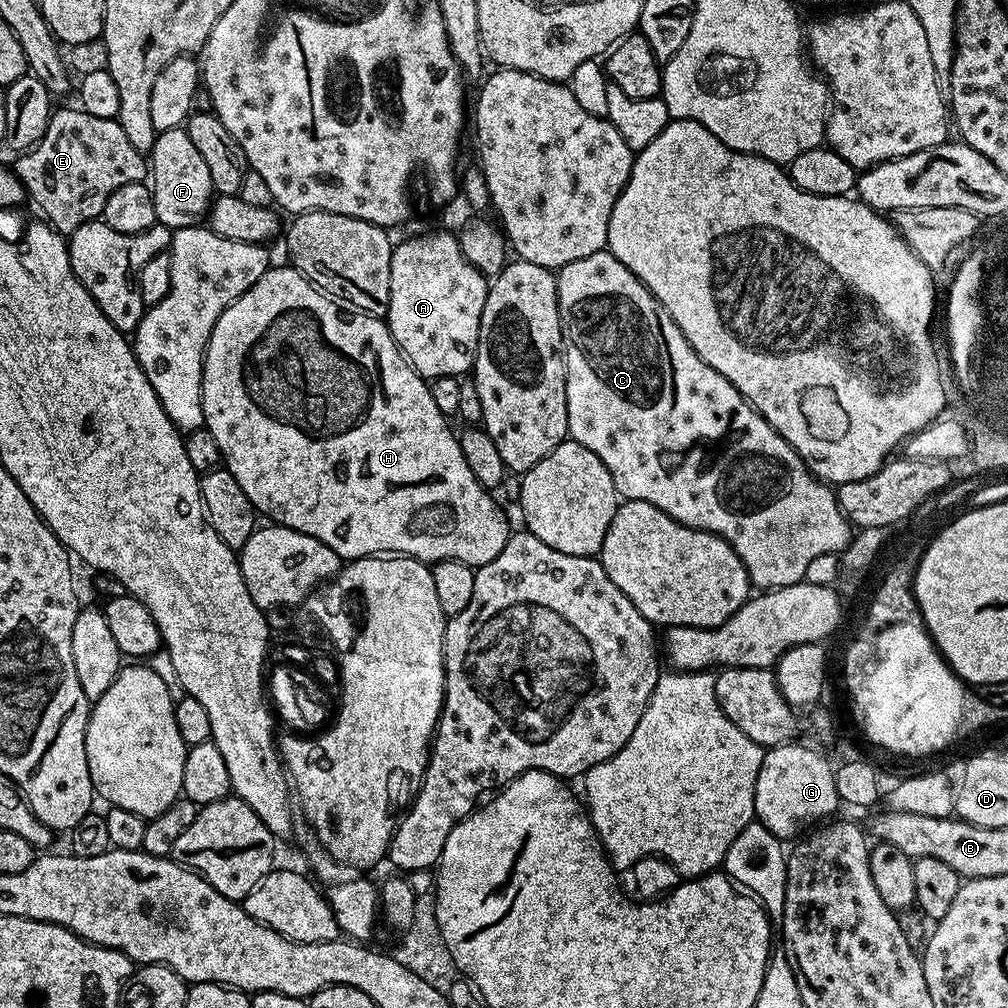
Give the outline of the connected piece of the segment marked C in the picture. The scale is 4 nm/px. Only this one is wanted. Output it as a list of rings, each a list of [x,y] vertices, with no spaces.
[[[605,250],[590,254],[590,258],[570,262],[556,272],[556,289],[560,325],[564,335],[568,434],[571,439],[586,446],[586,450],[602,458],[602,466],[610,470],[610,478],[614,478],[616,491],[624,500],[645,500],[650,502],[650,506],[658,506],[658,510],[670,514],[670,518],[674,518],[680,524],[720,536],[732,547],[734,554],[742,558],[748,571],[748,579],[760,590],[785,588],[801,583],[807,577],[804,575],[807,574],[808,567],[815,560],[820,560],[831,552],[839,554],[847,548],[848,541],[854,535],[854,528],[840,509],[835,491],[825,481],[812,475],[808,465],[793,450],[790,442],[786,442],[786,438],[782,438],[782,434],[778,434],[774,426],[766,422],[763,414],[756,411],[725,376],[718,374],[718,370],[714,370],[706,362],[702,362],[702,358],[698,358],[698,354],[692,349],[672,315],[664,308],[664,303],[629,268],[622,266],[617,256]]]

